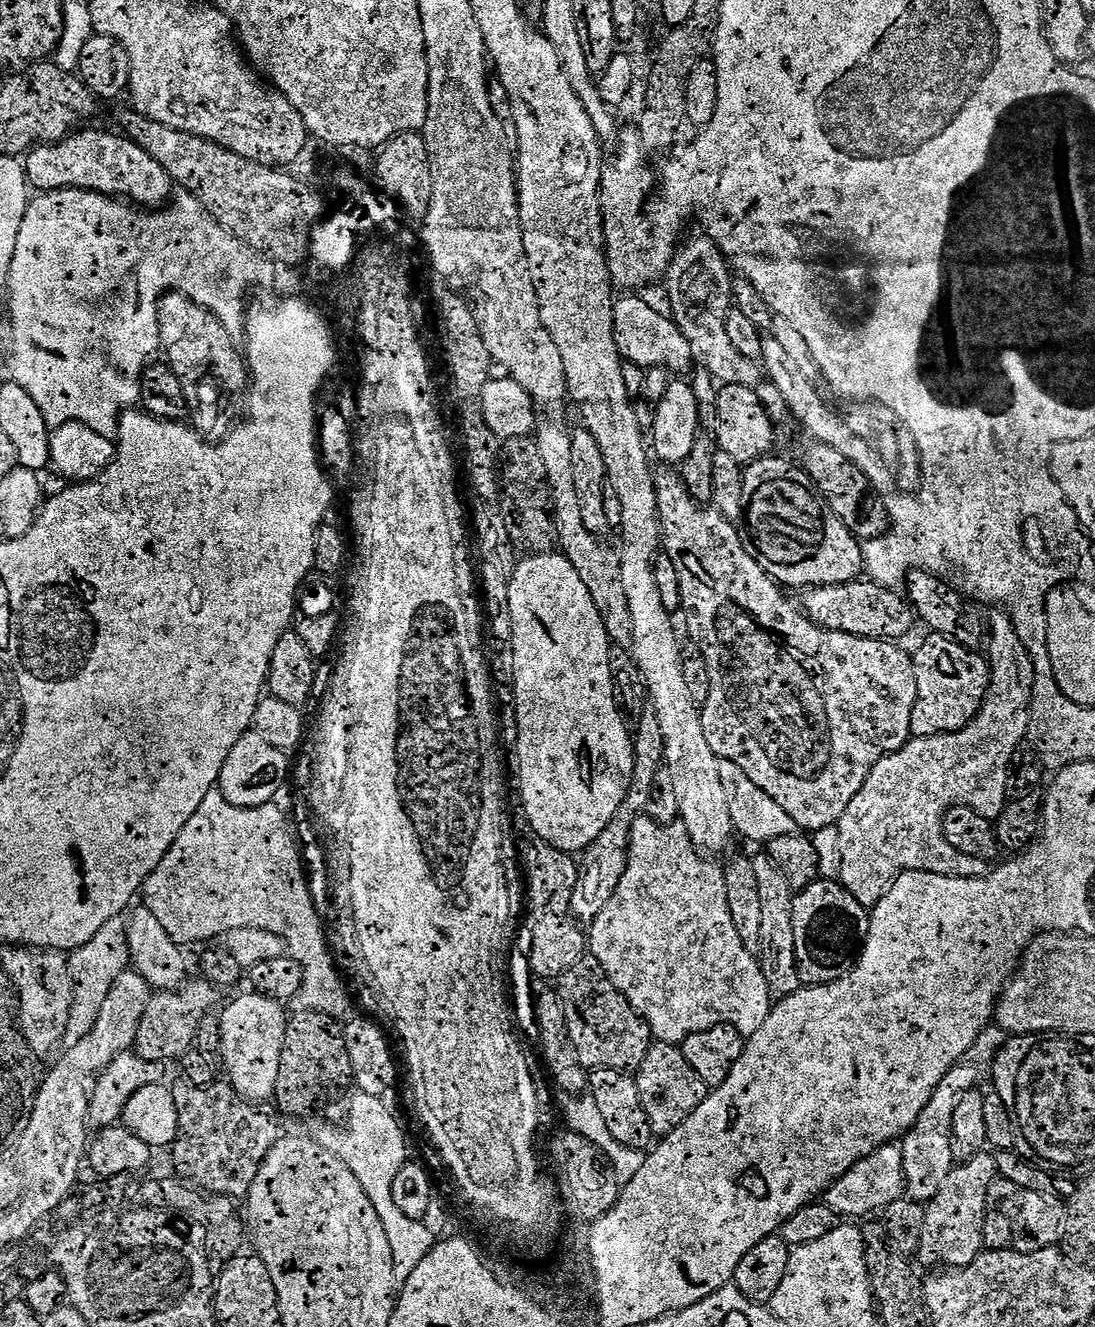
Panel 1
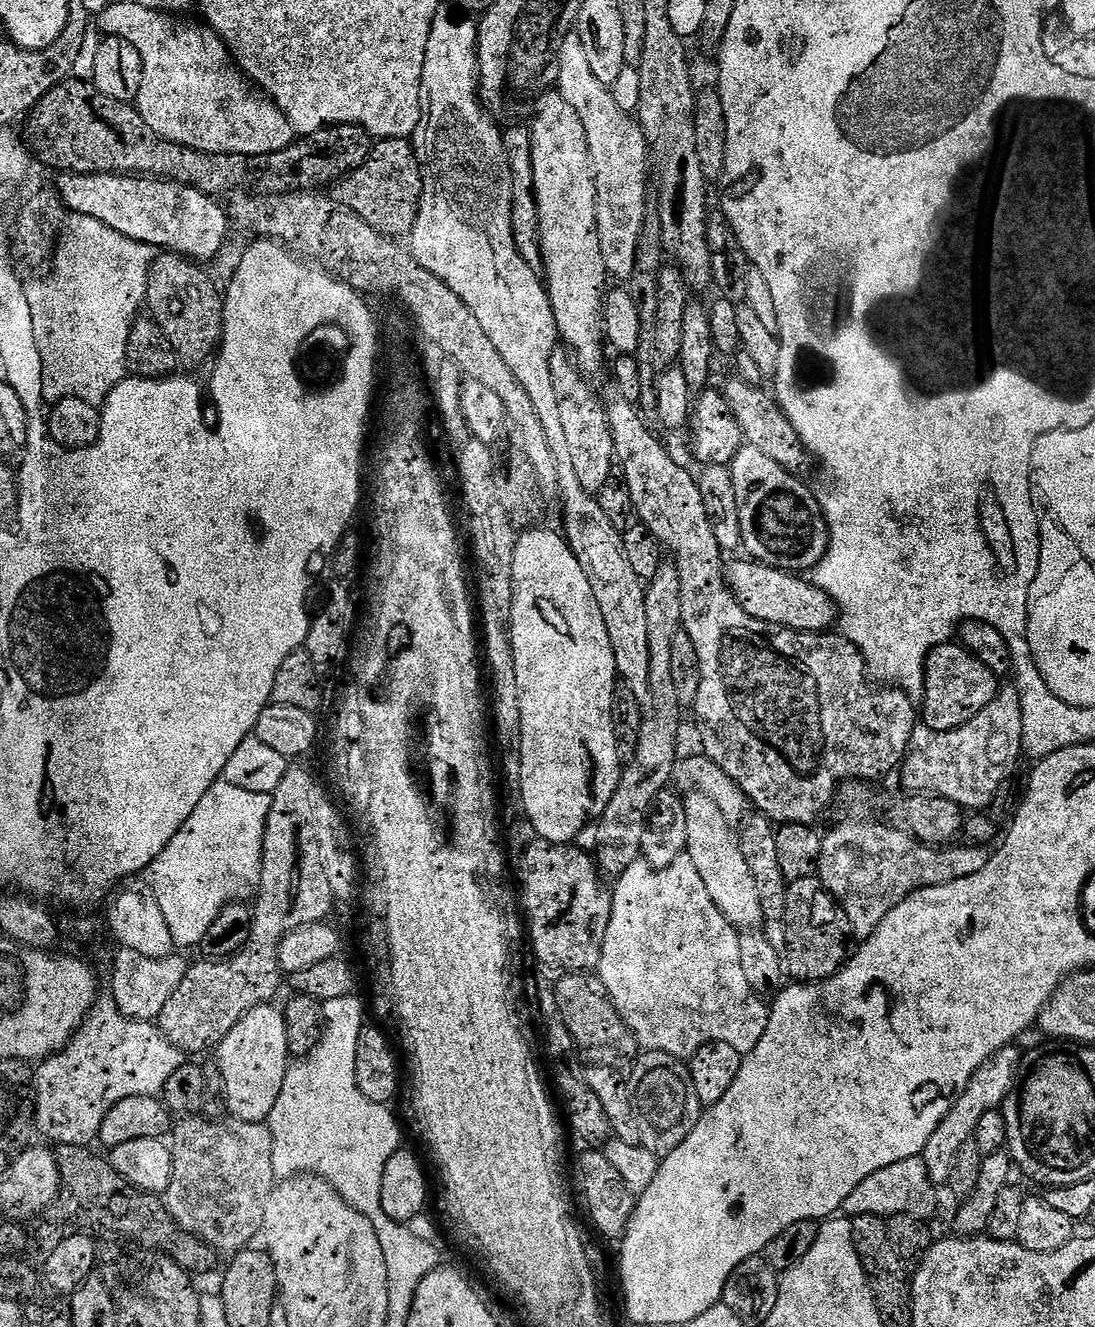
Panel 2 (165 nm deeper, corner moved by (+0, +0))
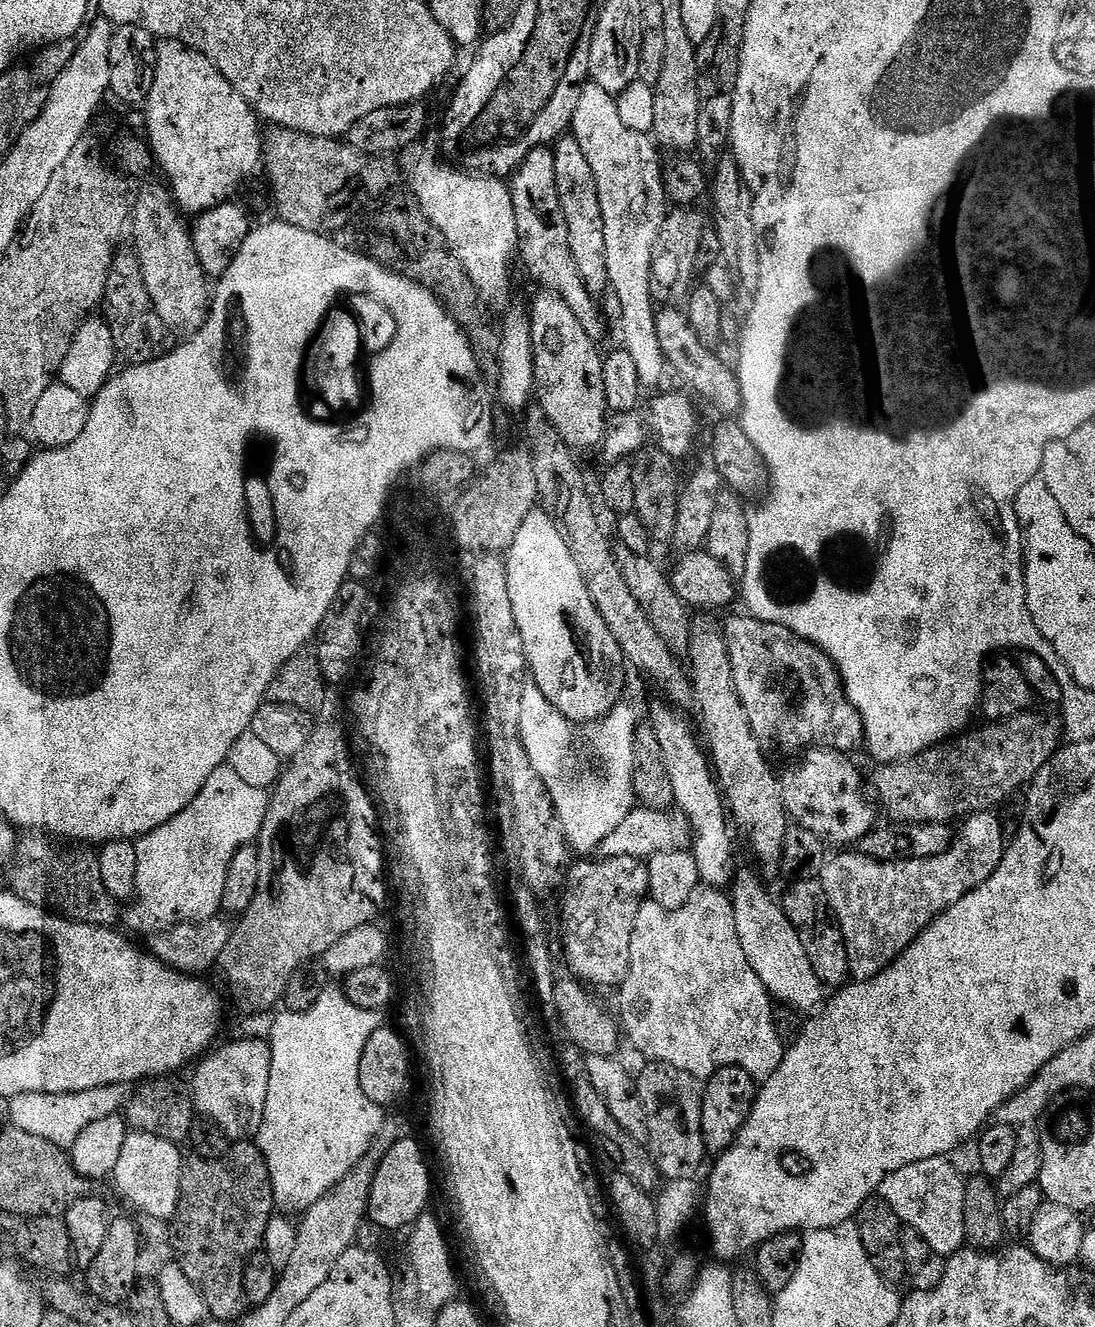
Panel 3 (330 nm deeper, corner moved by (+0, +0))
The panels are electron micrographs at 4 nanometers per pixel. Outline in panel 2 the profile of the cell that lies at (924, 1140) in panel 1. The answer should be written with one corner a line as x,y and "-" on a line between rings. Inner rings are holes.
1009,1046
996,1056
992,1056
974,1074
970,1086
956,1099
956,1105
952,1107
950,1114
938,1126
934,1132
934,1138
930,1140
924,1151
922,1159
926,1162
926,1168
932,1180
938,1186
949,1183
955,1168
958,1166
959,1156
973,1143
979,1130
979,1123
988,1111
999,1109
1009,1099
1008,1091
1015,1089
1018,1077
1022,1072
1022,1052
1016,1046

